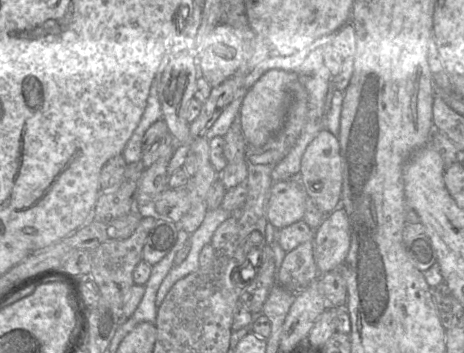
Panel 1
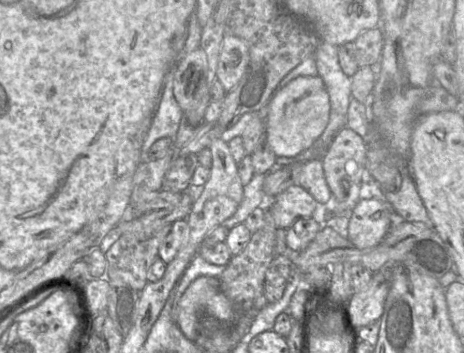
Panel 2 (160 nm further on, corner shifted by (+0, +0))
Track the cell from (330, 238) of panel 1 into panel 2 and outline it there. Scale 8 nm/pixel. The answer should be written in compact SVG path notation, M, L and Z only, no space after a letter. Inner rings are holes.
M382 197L360 199L350 213L346 236L359 249L372 248L384 240L394 222L393 210Z

